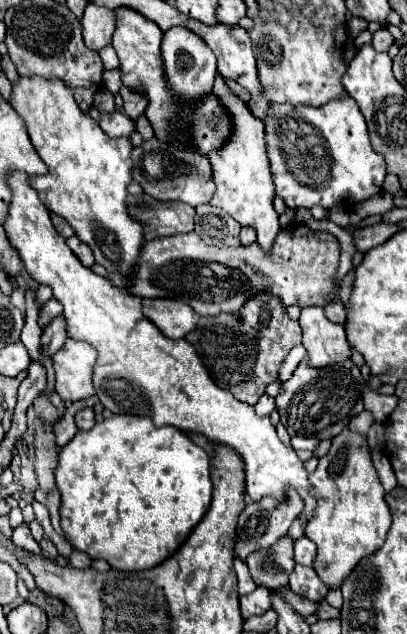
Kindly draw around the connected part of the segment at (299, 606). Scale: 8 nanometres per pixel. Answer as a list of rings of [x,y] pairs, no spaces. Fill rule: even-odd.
[[[282,587],[282,591],[286,593],[286,597],[288,597],[288,601],[290,601],[290,605],[300,613],[300,615],[304,617],[308,617],[308,615],[312,615],[312,613],[316,613],[318,611],[318,607],[320,607],[320,603],[316,601],[308,601],[306,597],[300,597],[295,593],[290,591],[290,587]]]

